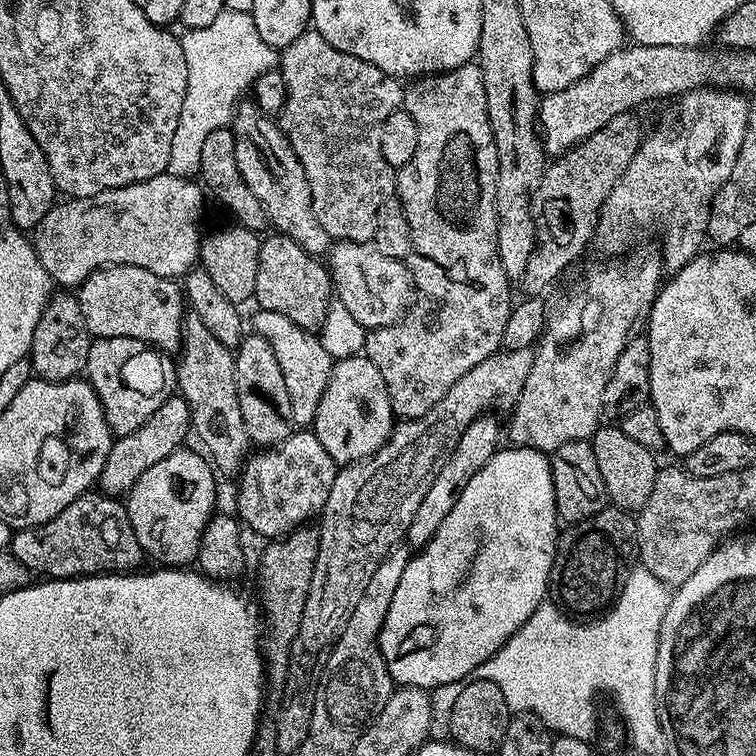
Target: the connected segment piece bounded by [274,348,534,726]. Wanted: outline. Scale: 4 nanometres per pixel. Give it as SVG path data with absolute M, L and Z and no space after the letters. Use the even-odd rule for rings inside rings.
M523 348L522 350L514 350L513 352L507 351L507 350L501 350L498 352L495 352L494 355L492 355L490 358L486 358L482 362L478 362L478 366L474 366L474 370L470 370L470 374L464 374L462 378L458 378L458 382L454 382L454 386L450 386L450 390L448 391L445 396L435 404L431 410L429 410L426 414L422 414L418 418L414 418L413 420L404 420L403 422L397 423L395 427L393 427L392 433L390 434L390 438L388 441L382 445L376 453L374 453L372 456L366 457L364 460L358 461L356 464L346 464L343 465L337 471L336 477L334 478L334 482L332 483L332 489L330 490L330 494L326 498L326 502L324 503L324 507L322 511L319 513L318 519L319 521L318 527L320 529L320 545L318 546L318 562L314 566L314 578L310 582L310 594L306 598L306 610L302 610L302 618L304 621L302 622L302 626L298 630L298 638L294 638L294 646L290 650L290 666L288 667L288 677L286 678L286 682L284 683L284 690L282 695L279 697L278 707L275 709L274 712L274 723L275 726L282 726L282 718L284 718L284 714L286 714L286 710L288 708L302 708L302 710L314 710L314 698L316 697L316 686L318 683L318 677L324 667L324 662L326 659L326 654L330 649L333 648L334 645L338 642L338 638L342 634L342 630L346 626L346 622L350 618L350 614L352 613L353 606L356 605L358 602L358 598L362 598L362 590L366 590L366 582L370 582L370 578L372 575L374 575L374 570L378 570L378 562L382 562L382 558L386 553L389 552L389 550L394 547L394 545L401 543L405 539L408 527L410 526L410 518L414 518L414 510L418 510L418 505L422 503L422 497L426 494L426 490L430 490L430 482L434 482L434 474L438 474L438 470L442 470L442 466L446 462L446 458L450 458L450 454L454 450L454 446L458 446L458 438L462 438L462 434L466 430L466 426L470 426L470 422L474 422L478 419L479 416L485 415L489 410L496 410L492 408L504 408L504 410L510 410L516 405L516 399L518 398L518 394L522 394L522 386L526 382L526 374L530 374L530 366L532 365L532 358L533 358L534 352L532 348Z

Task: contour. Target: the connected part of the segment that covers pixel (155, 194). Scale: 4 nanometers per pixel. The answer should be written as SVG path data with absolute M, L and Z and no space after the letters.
M161 174L93 197L68 198L63 201L65 204L53 204L34 229L32 248L53 285L68 290L75 289L90 273L111 264L142 266L150 274L183 278L200 255L203 195L195 179Z

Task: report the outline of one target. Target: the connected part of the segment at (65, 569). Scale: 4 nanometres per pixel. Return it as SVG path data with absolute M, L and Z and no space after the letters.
M96 490L74 498L74 502L70 502L62 514L54 514L50 522L13 531L10 551L18 562L22 562L22 566L28 568L29 573L41 572L41 577L54 580L70 580L73 576L103 576L110 572L135 572L141 567L142 557L138 534L134 534L134 526L130 526L127 507L119 499Z

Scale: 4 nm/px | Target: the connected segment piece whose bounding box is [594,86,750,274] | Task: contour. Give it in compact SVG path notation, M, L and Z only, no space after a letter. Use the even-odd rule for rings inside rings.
M715 86L693 88L681 95L675 101L676 110L667 126L660 124L649 136L647 133L641 139L634 158L630 158L630 166L626 166L622 178L618 178L614 190L610 190L606 202L600 207L600 221L596 223L594 233L595 243L609 244L614 251L622 251L624 244L634 243L640 232L636 225L636 215L640 208L648 208L649 218L656 220L664 235L662 263L669 273L682 270L694 257L700 255L708 240L707 223L710 222L711 204L730 178L742 149L743 139L746 138L750 100L744 96L747 95L736 90L721 90Z

